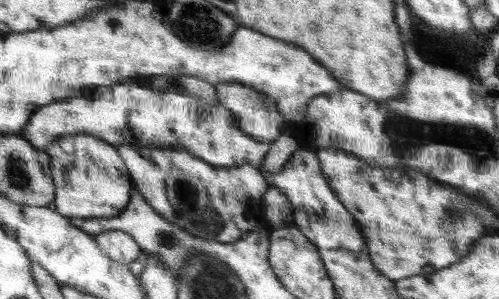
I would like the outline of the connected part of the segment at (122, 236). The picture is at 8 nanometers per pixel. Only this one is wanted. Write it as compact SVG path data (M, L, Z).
M109 230L106 233L94 235L94 238L98 246L116 262L130 264L142 255L140 245L132 235L123 230Z

